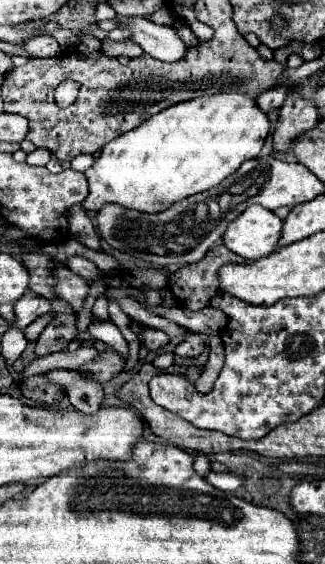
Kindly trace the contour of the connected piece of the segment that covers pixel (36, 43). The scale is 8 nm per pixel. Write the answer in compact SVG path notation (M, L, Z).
M32 36L26 42L22 42L20 48L30 58L48 58L48 56L56 56L60 52L58 42L52 36Z

